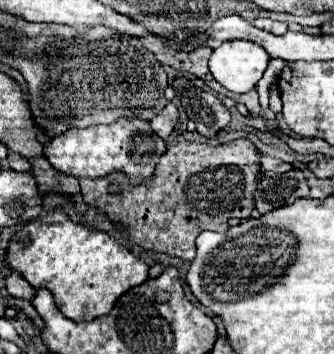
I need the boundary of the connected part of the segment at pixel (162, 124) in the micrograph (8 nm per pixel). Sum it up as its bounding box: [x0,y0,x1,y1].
[151,102,177,138]

